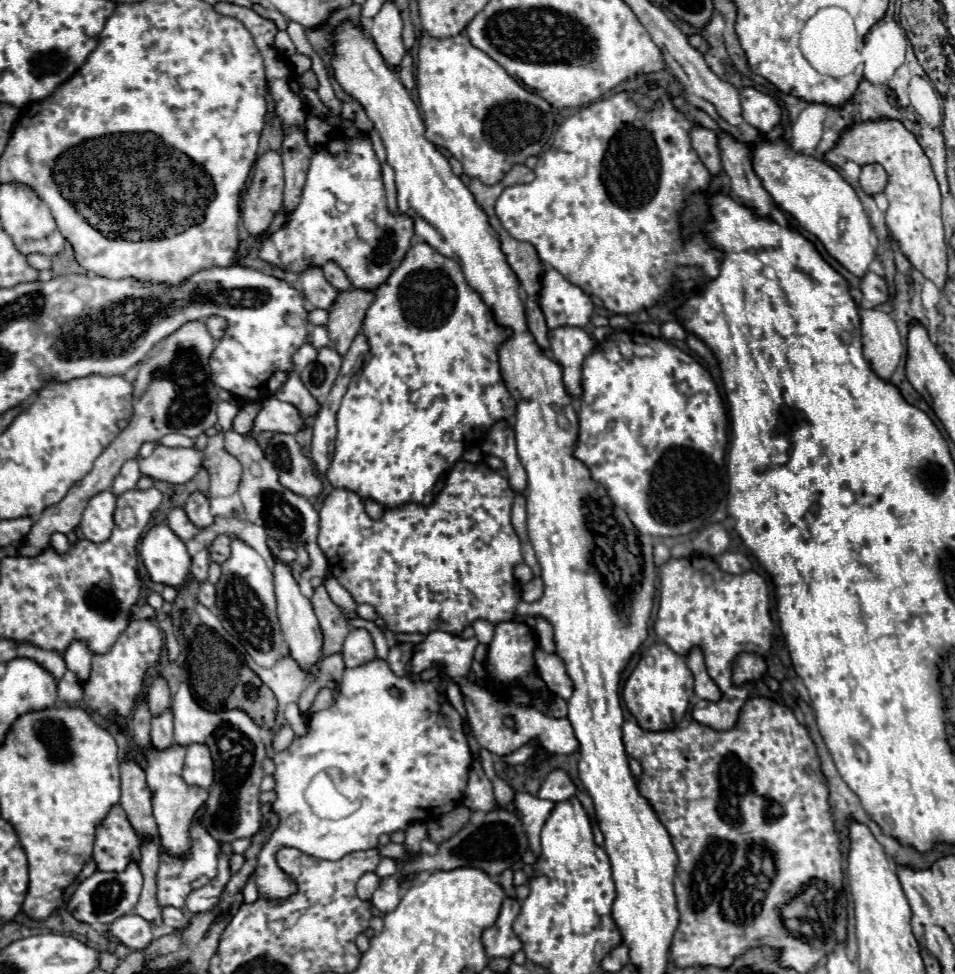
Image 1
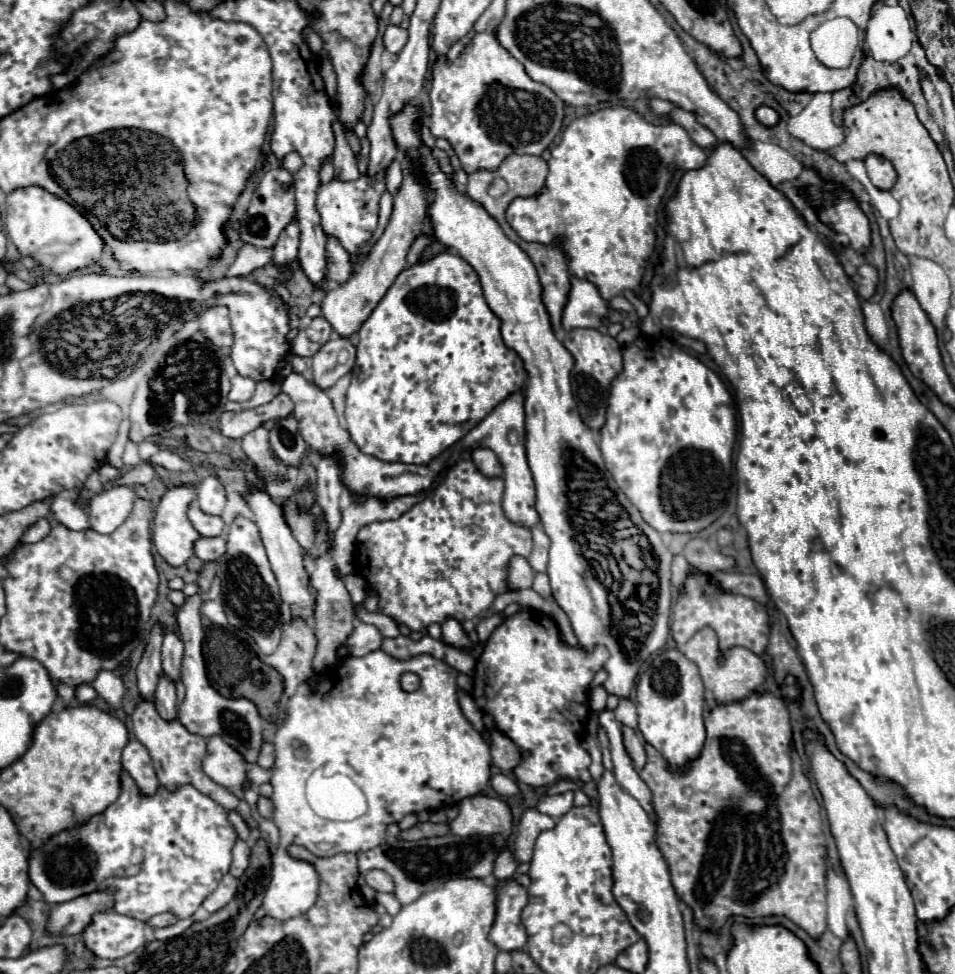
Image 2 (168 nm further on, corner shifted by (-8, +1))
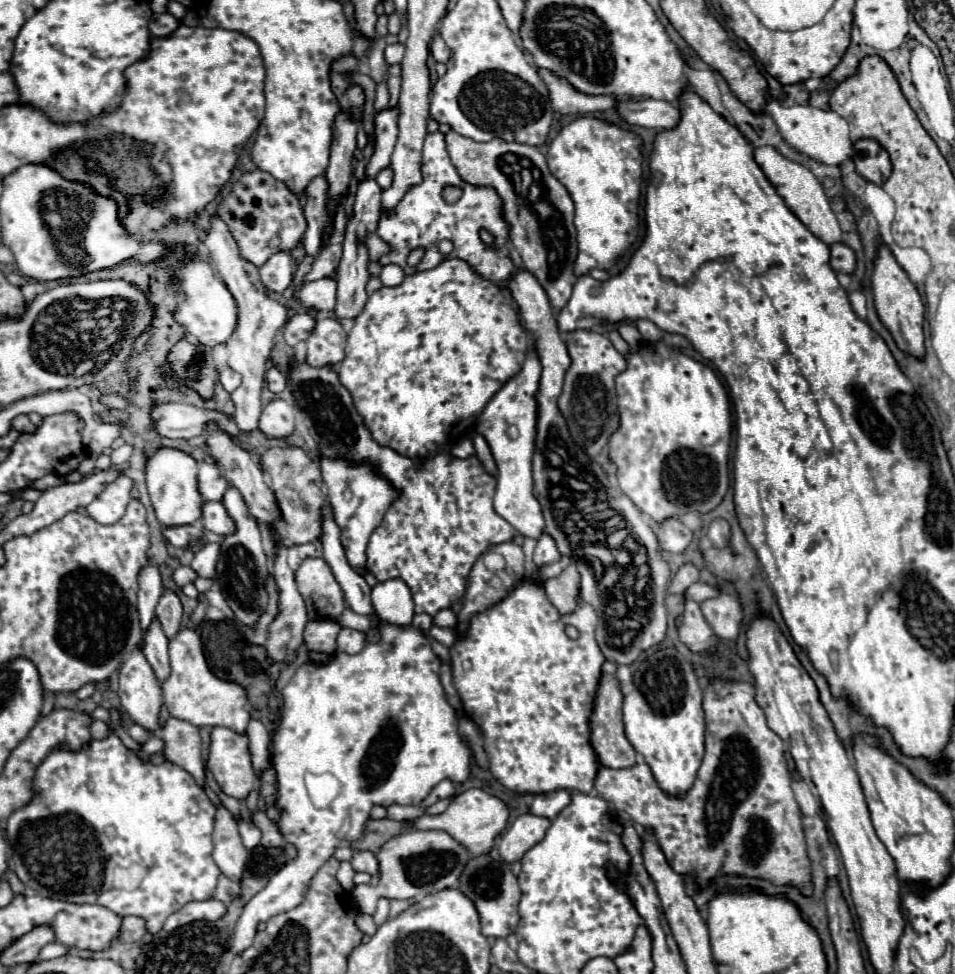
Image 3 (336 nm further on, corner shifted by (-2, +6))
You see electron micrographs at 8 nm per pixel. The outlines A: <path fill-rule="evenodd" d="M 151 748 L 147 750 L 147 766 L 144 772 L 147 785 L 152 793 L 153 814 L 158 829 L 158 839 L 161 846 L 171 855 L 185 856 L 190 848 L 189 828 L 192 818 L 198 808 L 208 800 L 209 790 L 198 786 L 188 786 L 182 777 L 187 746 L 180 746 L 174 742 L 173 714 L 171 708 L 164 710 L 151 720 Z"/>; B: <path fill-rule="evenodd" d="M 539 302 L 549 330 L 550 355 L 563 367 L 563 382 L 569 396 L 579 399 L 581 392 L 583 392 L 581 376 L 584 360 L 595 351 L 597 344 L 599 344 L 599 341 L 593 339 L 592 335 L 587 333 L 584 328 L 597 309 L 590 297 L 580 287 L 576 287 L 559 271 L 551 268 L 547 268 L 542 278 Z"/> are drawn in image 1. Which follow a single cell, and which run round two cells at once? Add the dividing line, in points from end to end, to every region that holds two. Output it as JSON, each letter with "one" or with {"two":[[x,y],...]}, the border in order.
{"A":{"two":[[174,743],[162,749],[151,746]]},"B":{"two":[[583,328],[581,326],[565,325],[549,330]]}}

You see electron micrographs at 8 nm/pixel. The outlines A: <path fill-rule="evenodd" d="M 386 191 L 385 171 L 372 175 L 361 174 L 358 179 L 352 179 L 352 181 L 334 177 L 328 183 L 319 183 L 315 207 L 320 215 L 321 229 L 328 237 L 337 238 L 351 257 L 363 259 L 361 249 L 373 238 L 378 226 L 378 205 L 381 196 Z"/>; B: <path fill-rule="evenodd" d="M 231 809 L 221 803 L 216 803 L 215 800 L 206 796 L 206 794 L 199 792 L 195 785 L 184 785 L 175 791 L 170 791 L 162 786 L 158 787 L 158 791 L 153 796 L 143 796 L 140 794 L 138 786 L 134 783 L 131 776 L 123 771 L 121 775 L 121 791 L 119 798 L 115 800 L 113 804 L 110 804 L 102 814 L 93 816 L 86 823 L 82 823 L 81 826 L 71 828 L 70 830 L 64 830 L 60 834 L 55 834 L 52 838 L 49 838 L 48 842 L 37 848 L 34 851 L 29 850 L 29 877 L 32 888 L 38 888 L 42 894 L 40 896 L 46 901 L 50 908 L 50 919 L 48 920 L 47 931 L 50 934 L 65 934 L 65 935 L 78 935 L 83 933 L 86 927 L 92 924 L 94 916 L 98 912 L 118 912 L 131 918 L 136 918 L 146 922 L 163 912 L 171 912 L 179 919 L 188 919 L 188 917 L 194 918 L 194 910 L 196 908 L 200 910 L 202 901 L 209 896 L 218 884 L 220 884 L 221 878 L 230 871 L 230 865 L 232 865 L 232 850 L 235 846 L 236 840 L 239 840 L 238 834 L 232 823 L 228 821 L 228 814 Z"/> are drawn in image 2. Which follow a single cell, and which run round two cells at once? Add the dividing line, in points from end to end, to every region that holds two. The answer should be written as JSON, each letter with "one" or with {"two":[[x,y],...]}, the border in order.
{"A":"one","B":{"two":[[51,905],[67,901],[89,891],[110,886],[114,890],[115,910]]}}

